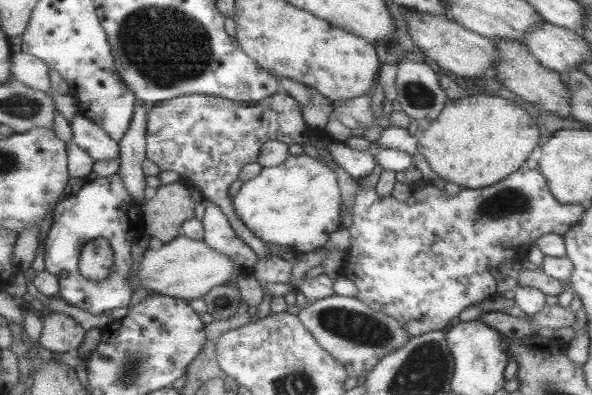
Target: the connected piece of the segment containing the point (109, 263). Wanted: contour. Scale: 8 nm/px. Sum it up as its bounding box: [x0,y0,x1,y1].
[79,238,114,282]

